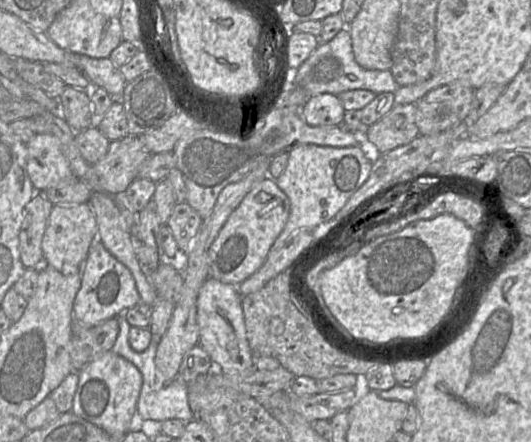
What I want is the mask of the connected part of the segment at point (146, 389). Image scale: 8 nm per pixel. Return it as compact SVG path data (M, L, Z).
M119 314L116 318L119 323L119 333L111 351L133 363L143 377L143 384L137 402L137 422L142 420L162 423L168 419L179 419L186 423L192 421L194 416L188 401L188 384L180 379L179 375L173 381L166 381L156 368L155 356L161 338L152 337L148 348L142 353L137 353L129 344L129 331L131 328L129 322L124 314Z

